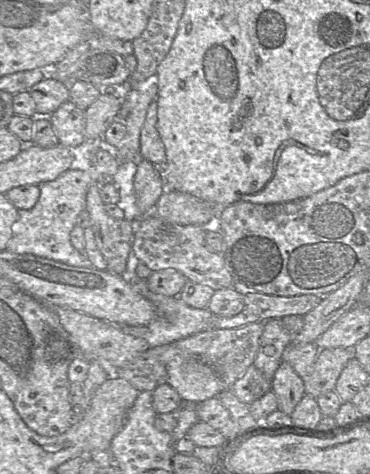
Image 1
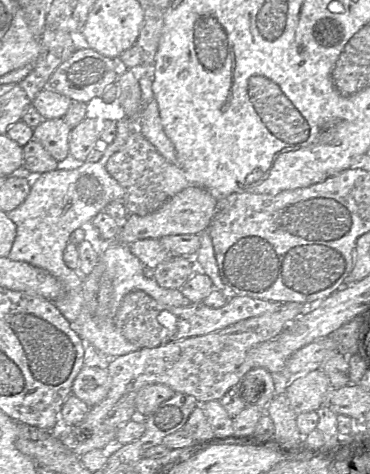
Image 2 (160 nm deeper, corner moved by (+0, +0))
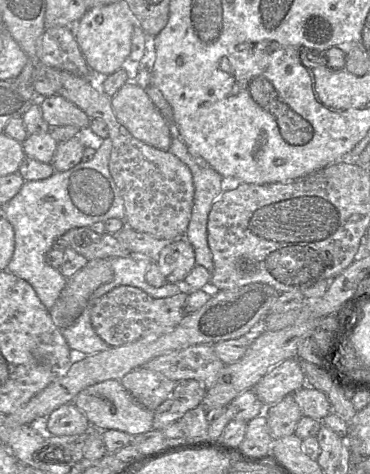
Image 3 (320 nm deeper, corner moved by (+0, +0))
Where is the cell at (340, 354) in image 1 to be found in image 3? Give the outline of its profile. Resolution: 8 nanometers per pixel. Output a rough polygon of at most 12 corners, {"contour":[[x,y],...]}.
{"contour":[[293,394],[267,406],[273,439],[295,434],[303,416]]}

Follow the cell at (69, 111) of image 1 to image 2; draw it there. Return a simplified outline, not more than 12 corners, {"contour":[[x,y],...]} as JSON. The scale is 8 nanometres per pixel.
{"contour":[[62,118],[33,131],[57,162],[69,154],[70,128]]}

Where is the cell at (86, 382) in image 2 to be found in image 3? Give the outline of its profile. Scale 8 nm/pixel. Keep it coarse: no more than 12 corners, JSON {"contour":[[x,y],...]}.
{"contour":[[119,380],[86,387],[73,403],[90,425],[136,436],[153,411]]}

